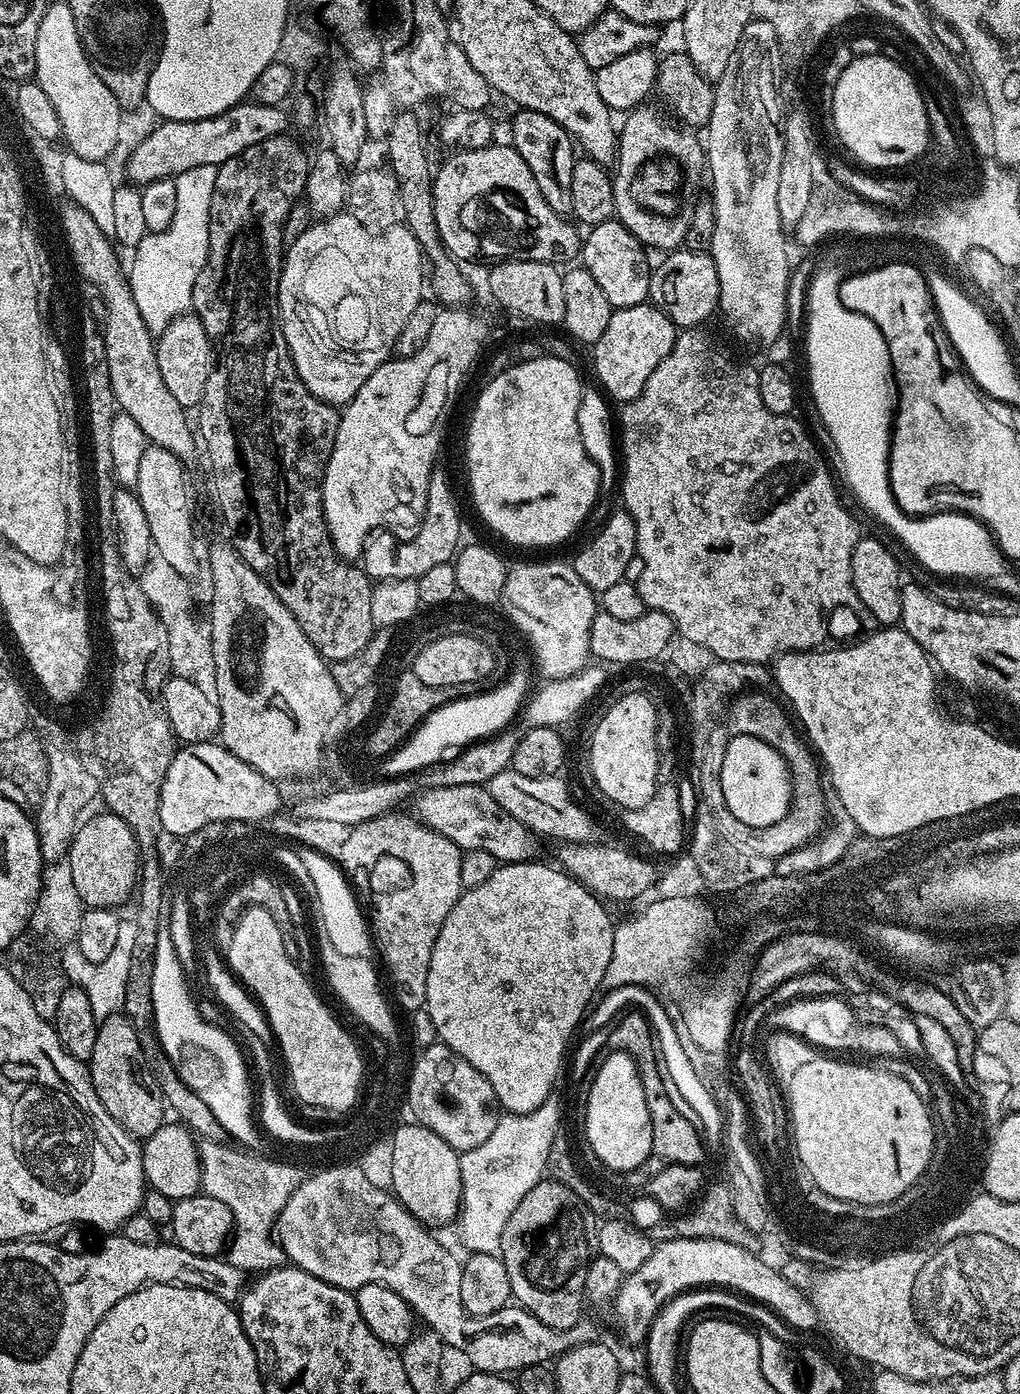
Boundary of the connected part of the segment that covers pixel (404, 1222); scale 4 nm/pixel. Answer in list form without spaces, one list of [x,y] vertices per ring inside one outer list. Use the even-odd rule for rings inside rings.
[[[334,1165],[332,1167],[324,1166],[321,1172],[316,1172],[313,1176],[305,1175],[301,1179],[299,1186],[292,1193],[291,1198],[286,1202],[286,1206],[282,1206],[280,1216],[276,1220],[276,1227],[274,1229],[275,1239],[278,1241],[280,1249],[284,1251],[285,1257],[295,1267],[306,1270],[306,1274],[314,1274],[314,1278],[322,1278],[322,1282],[330,1282],[330,1286],[338,1286],[339,1288],[347,1288],[355,1290],[366,1286],[367,1284],[384,1284],[390,1290],[394,1290],[400,1297],[403,1298],[407,1304],[412,1307],[413,1313],[417,1317],[420,1316],[425,1320],[427,1327],[437,1333],[440,1339],[447,1347],[465,1349],[471,1356],[473,1365],[479,1371],[491,1372],[493,1374],[516,1374],[520,1369],[526,1366],[534,1366],[535,1364],[548,1364],[555,1361],[556,1357],[561,1356],[563,1352],[570,1348],[575,1348],[578,1344],[595,1344],[598,1336],[596,1336],[596,1328],[587,1322],[581,1322],[568,1328],[564,1332],[554,1330],[554,1326],[546,1326],[546,1322],[538,1322],[538,1318],[534,1318],[534,1314],[530,1314],[526,1309],[519,1306],[509,1306],[495,1315],[486,1316],[483,1318],[473,1318],[469,1316],[466,1306],[462,1306],[462,1264],[456,1256],[448,1248],[443,1248],[434,1237],[431,1236],[429,1229],[421,1224],[415,1216],[404,1208],[403,1204],[396,1199],[395,1195],[387,1187],[381,1188],[381,1185],[376,1180],[368,1184],[368,1180],[364,1180],[364,1176],[360,1176],[360,1172],[348,1172],[346,1165]]]

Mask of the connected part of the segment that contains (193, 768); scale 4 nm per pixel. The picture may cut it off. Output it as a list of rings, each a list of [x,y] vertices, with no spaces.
[[[220,742],[186,744],[166,770],[160,791],[160,826],[169,837],[187,838],[210,823],[271,821],[280,808],[277,781],[254,770]]]

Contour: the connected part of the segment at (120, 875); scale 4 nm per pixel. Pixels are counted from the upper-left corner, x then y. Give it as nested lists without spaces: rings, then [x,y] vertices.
[[[101,811],[101,816],[93,820],[85,819],[76,829],[72,837],[72,845],[68,847],[66,865],[67,875],[74,882],[74,890],[78,890],[78,898],[88,908],[115,908],[121,907],[120,903],[138,888],[138,877],[141,875],[140,854],[142,847],[136,840],[136,835],[130,830],[122,818],[112,812]]]

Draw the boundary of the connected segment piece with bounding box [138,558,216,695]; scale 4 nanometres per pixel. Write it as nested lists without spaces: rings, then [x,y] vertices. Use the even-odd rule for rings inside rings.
[[[153,558],[139,576],[140,586],[151,602],[157,616],[166,628],[169,644],[169,662],[173,675],[194,682],[203,693],[213,695],[216,691],[216,671],[214,670],[213,632],[211,623],[202,623],[192,615],[194,594],[191,581],[164,560]]]

